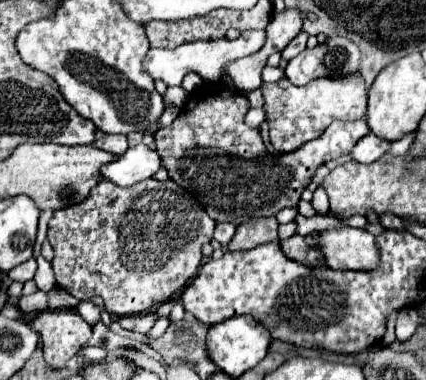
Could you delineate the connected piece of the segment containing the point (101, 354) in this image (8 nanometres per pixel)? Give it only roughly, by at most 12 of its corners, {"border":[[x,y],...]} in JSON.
{"border":[[83,346],[81,354],[87,362],[101,362],[107,352],[103,348]]}

